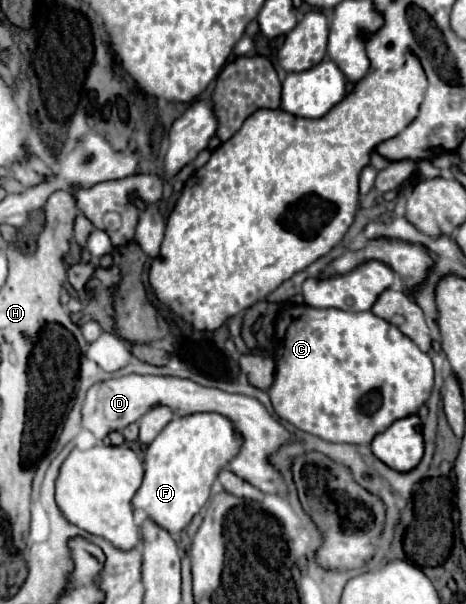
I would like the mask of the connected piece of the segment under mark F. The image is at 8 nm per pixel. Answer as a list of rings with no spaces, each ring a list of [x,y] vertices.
[[[191,414],[173,418],[173,422],[163,428],[163,432],[149,444],[145,452],[145,478],[133,498],[133,506],[143,508],[151,520],[155,520],[159,526],[165,526],[165,530],[169,530],[171,534],[181,532],[183,528],[187,528],[191,518],[199,514],[199,510],[205,506],[211,496],[211,486],[215,478],[219,476],[221,468],[237,456],[241,446],[243,436],[235,430],[233,422],[221,414]]]

